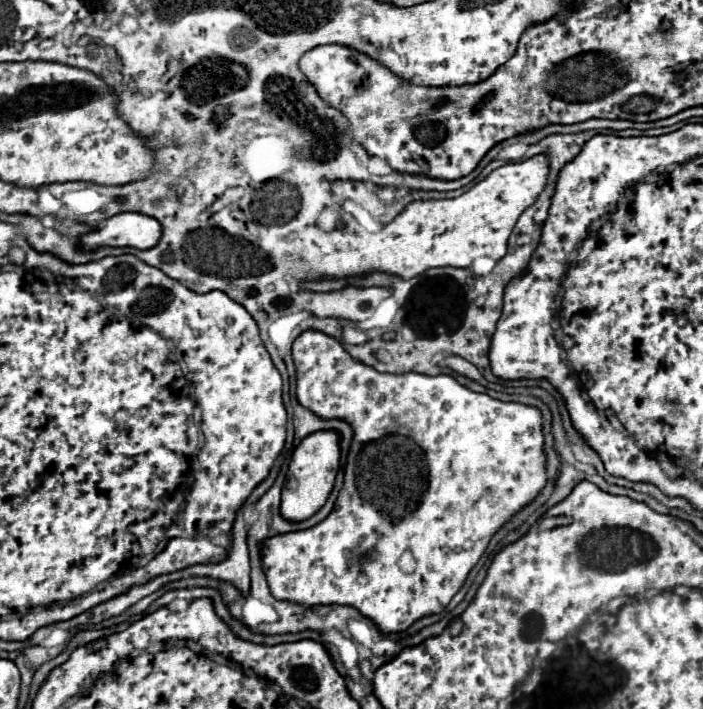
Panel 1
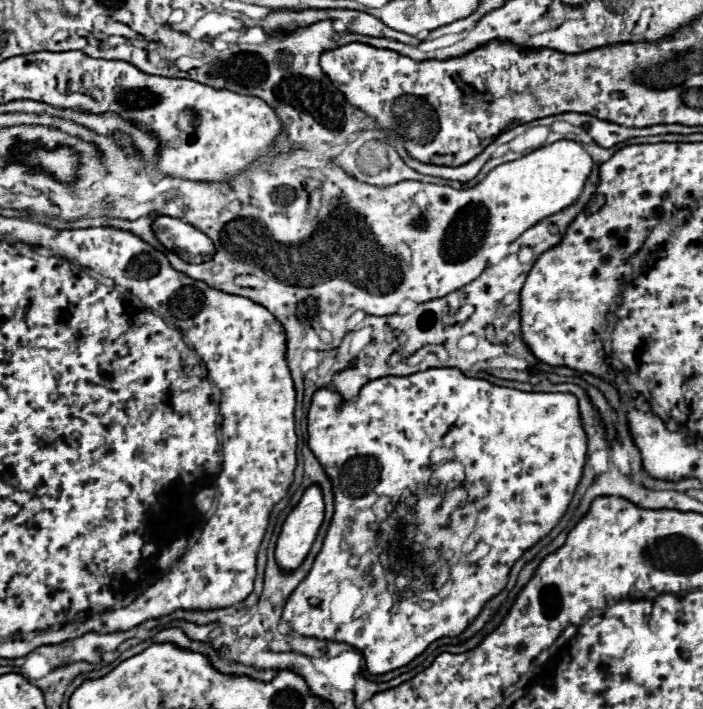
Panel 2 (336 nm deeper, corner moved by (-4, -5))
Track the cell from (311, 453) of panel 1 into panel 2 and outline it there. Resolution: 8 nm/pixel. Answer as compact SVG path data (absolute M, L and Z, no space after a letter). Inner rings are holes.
M311 484L283 522L275 548L275 560L281 570L291 572L303 562L323 524L323 510L323 492L317 484Z

